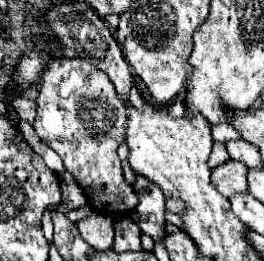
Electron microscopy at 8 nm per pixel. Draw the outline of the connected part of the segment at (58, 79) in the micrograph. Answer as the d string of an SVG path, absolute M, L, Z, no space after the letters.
M51 58L47 62L45 74L41 76L41 92L37 96L37 120L33 124L35 132L39 138L53 148L69 174L75 176L77 184L83 188L87 202L103 212L103 214L115 214L123 210L133 210L137 206L137 196L133 188L123 180L123 170L121 170L121 160L117 156L117 148L123 144L123 134L125 134L125 104L115 92L115 86L95 66L85 62L83 58Z

